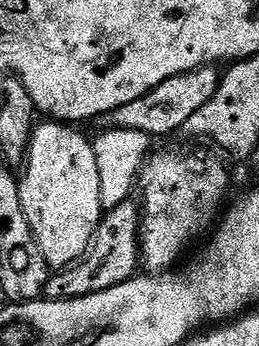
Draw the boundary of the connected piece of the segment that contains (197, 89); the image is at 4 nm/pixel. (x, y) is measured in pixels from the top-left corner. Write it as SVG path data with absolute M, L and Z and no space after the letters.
M215 66L194 68L185 74L177 74L173 78L165 78L161 86L149 90L149 94L141 94L134 102L125 102L125 106L117 106L117 110L106 112L98 117L97 124L100 129L124 128L125 130L137 130L141 134L158 138L158 136L171 136L182 133L185 122L217 94L217 86L221 79L220 69Z

